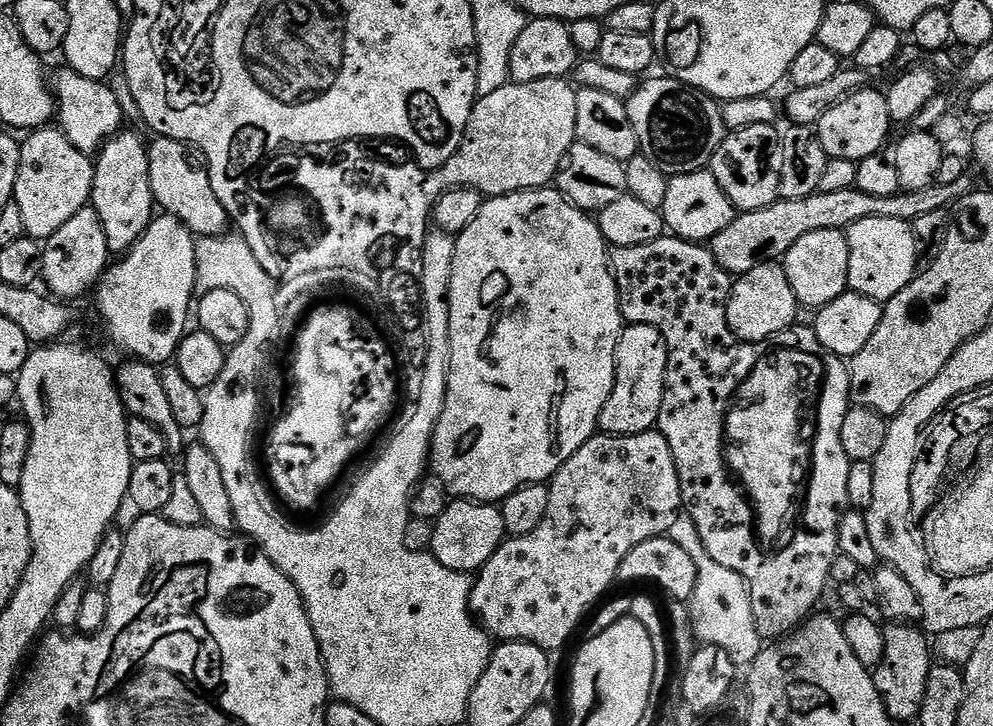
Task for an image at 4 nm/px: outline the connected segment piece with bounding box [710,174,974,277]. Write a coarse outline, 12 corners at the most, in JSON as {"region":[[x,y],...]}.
{"region":[[950,186],[874,198],[819,191],[741,212],[710,241],[733,277],[779,261],[813,230],[862,218],[914,221],[973,191]]}

